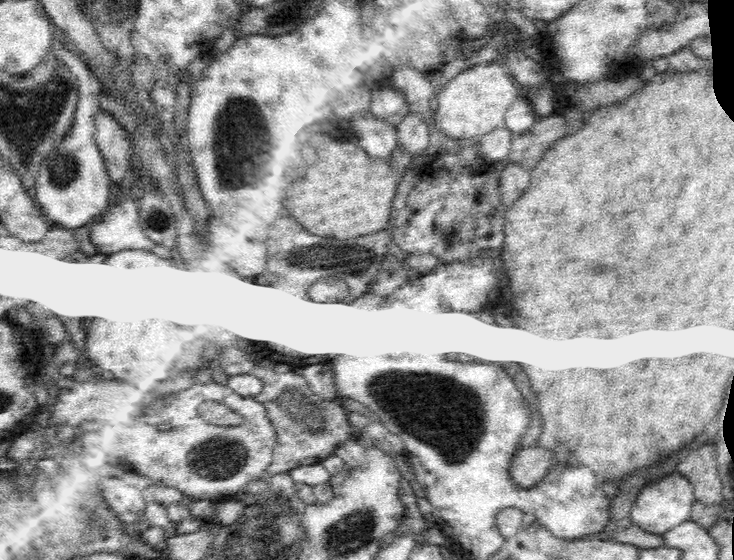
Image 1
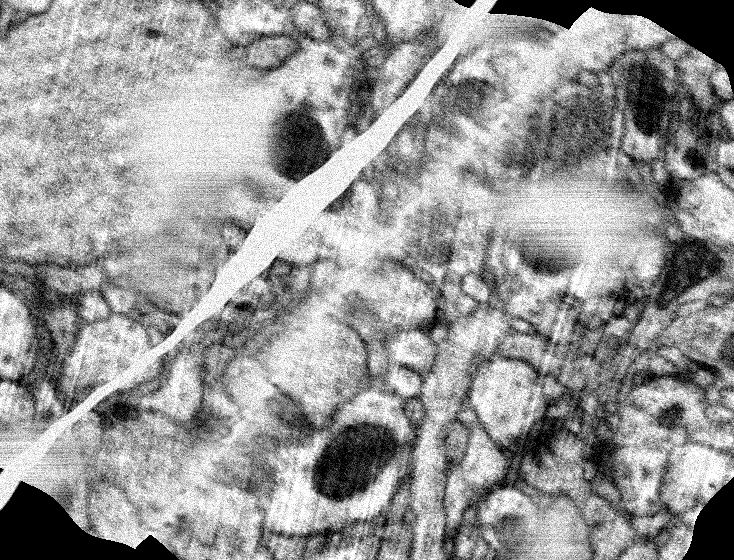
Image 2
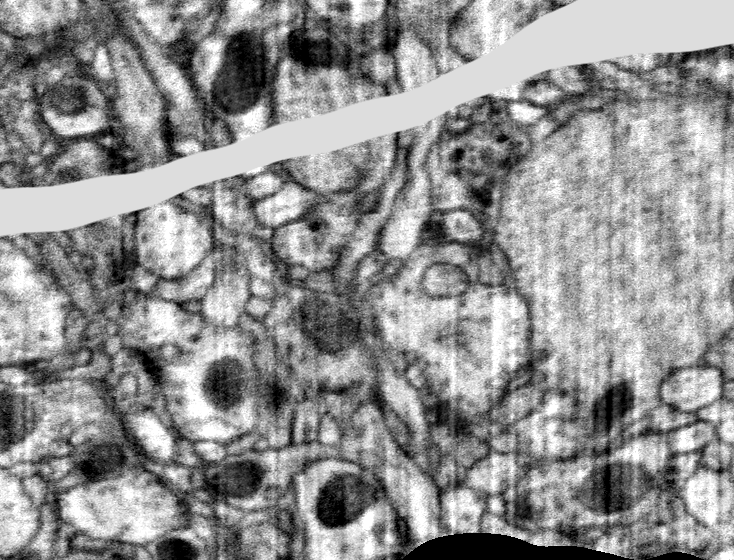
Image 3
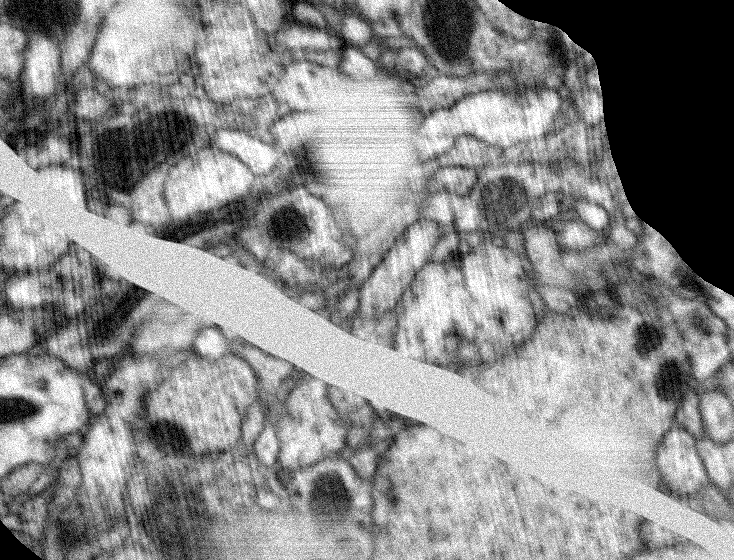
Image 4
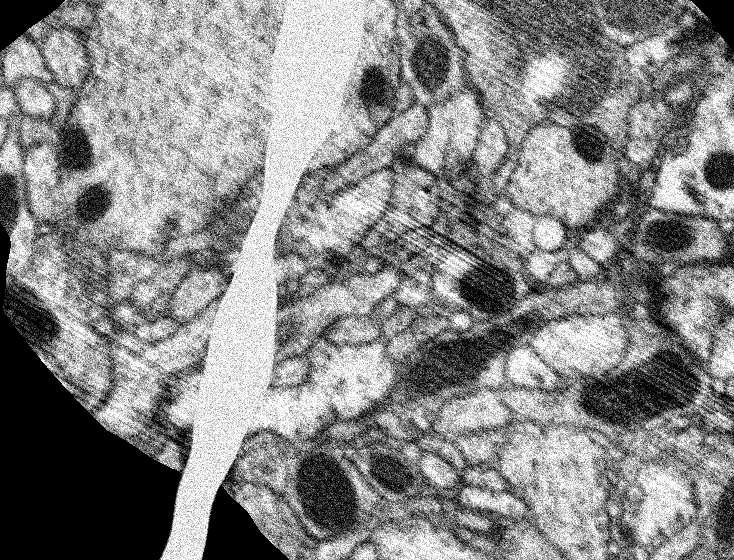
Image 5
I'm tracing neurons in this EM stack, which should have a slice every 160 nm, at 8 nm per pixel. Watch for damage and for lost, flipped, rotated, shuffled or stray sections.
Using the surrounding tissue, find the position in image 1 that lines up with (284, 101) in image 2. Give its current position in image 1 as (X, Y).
(474, 441)

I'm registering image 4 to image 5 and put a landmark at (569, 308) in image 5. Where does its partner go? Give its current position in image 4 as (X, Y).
(218, 217)

